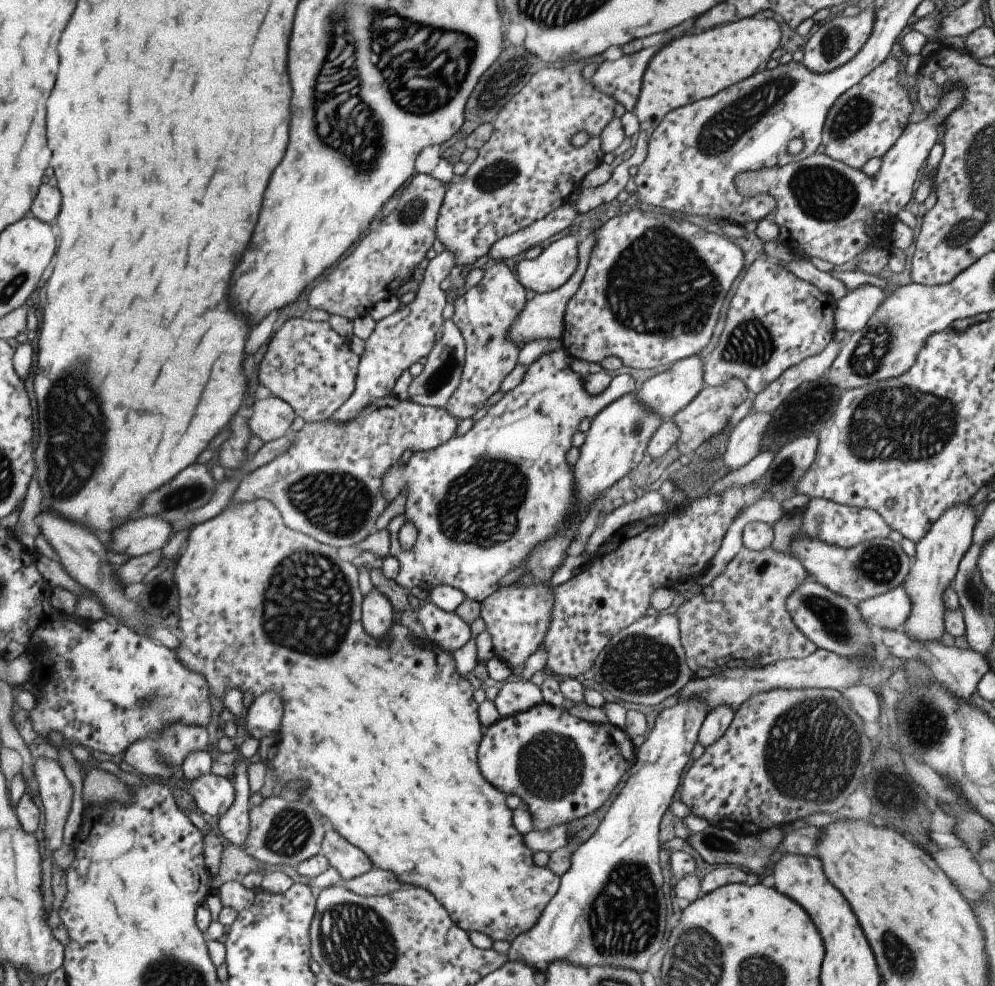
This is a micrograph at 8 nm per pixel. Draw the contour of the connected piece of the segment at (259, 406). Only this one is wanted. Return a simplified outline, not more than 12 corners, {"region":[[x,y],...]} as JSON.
{"region":[[270,395],[253,402],[251,435],[266,443],[287,433],[296,414]]}

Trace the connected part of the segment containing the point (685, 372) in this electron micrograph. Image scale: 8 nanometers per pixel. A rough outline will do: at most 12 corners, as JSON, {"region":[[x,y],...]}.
{"region":[[698,355],[677,359],[633,393],[662,420],[703,388]]}

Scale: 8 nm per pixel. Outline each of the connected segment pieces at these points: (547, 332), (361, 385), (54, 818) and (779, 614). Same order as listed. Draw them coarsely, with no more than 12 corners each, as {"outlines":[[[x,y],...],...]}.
{"outlines":[[[594,243],[577,245],[576,269],[559,288],[535,294],[510,326],[522,347],[560,340],[565,305],[581,282]],[[427,263],[414,299],[375,323],[354,391],[329,419],[345,422],[391,394],[428,355],[444,321],[440,282],[454,265]],[[56,761],[32,766],[43,846],[61,846],[72,786]],[[742,546],[674,612],[691,677],[815,652],[789,553]]]}

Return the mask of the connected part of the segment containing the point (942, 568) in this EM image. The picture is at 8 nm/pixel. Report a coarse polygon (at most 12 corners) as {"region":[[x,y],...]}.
{"region":[[968,503],[916,542],[901,584],[911,643],[943,636],[943,592],[971,544]]}

